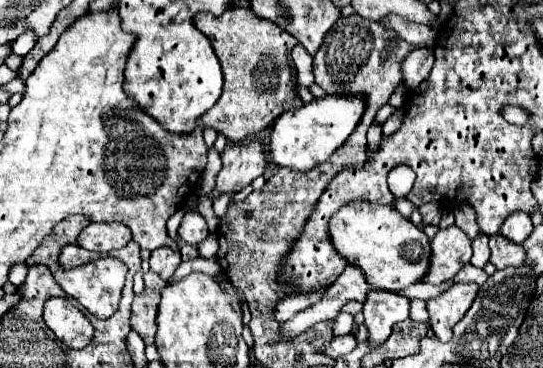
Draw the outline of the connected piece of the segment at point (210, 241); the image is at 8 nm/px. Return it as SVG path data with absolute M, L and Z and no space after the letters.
M210 235L204 243L198 245L198 253L200 253L202 257L214 257L216 251L218 251L218 241L216 241L214 235Z

